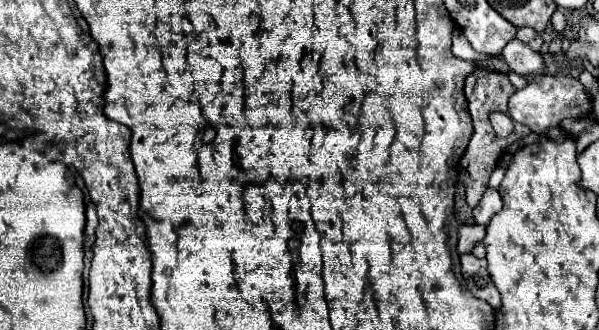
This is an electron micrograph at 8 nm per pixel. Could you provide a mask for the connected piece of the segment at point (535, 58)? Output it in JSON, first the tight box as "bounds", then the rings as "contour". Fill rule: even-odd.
{"bounds":[501,38,545,77],"contour":[[[514,38],[505,45],[503,53],[501,53],[503,61],[509,65],[511,71],[527,77],[533,73],[541,73],[545,69],[543,65],[543,57],[539,53],[535,53],[533,49],[529,49],[528,45]]]}

